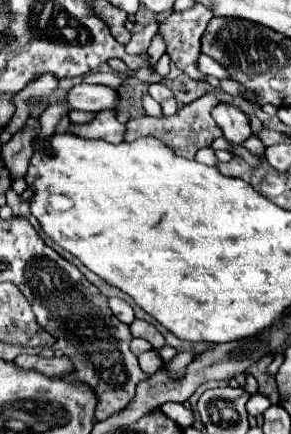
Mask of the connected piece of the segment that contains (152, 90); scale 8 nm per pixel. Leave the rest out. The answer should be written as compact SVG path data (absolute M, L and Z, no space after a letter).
M161 82L151 84L151 86L149 86L149 94L151 94L157 102L161 102L161 100L165 100L165 98L173 98L171 90L169 90L169 88L165 88Z

